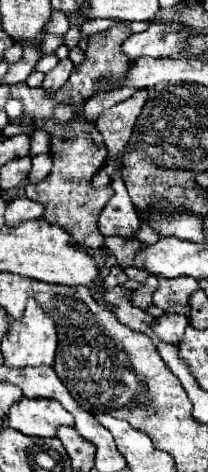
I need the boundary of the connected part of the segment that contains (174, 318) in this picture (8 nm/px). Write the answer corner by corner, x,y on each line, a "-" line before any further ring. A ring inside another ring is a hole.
164,314
162,318
158,318
158,326
154,326
154,332
162,342
178,344
188,324
190,320
184,314

